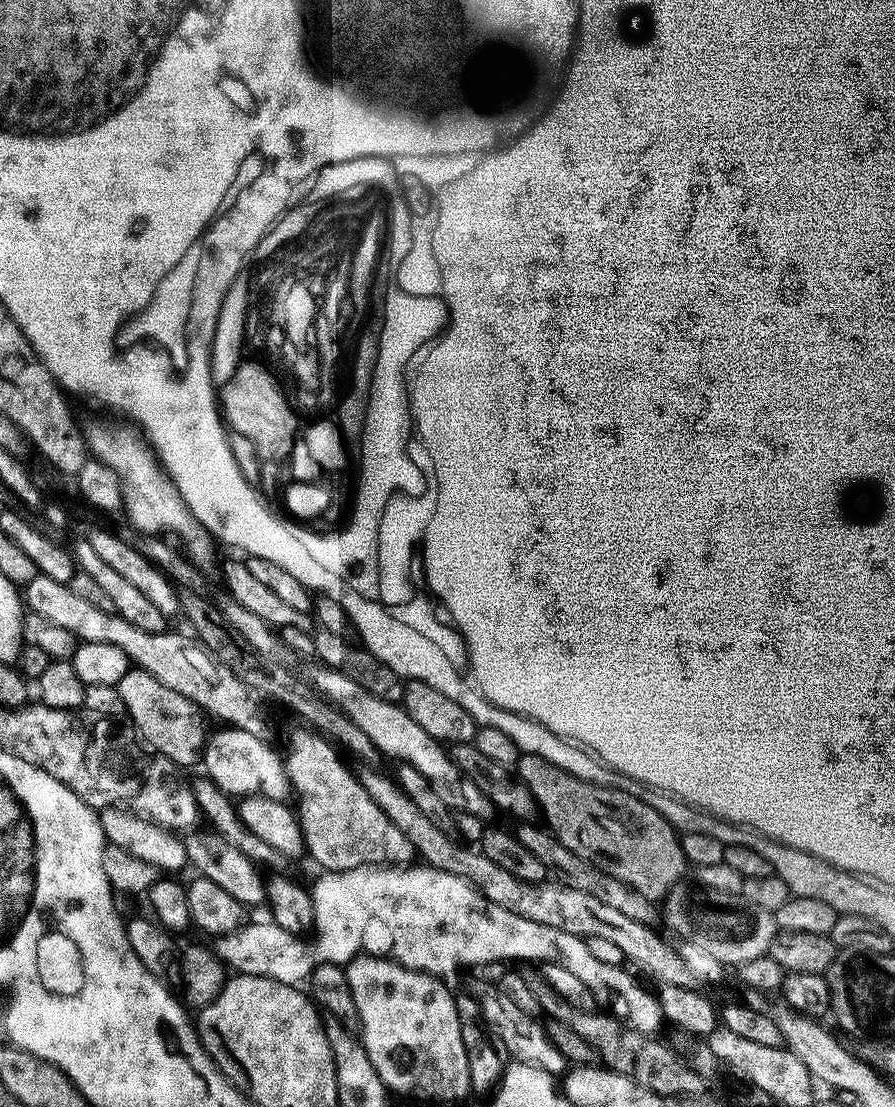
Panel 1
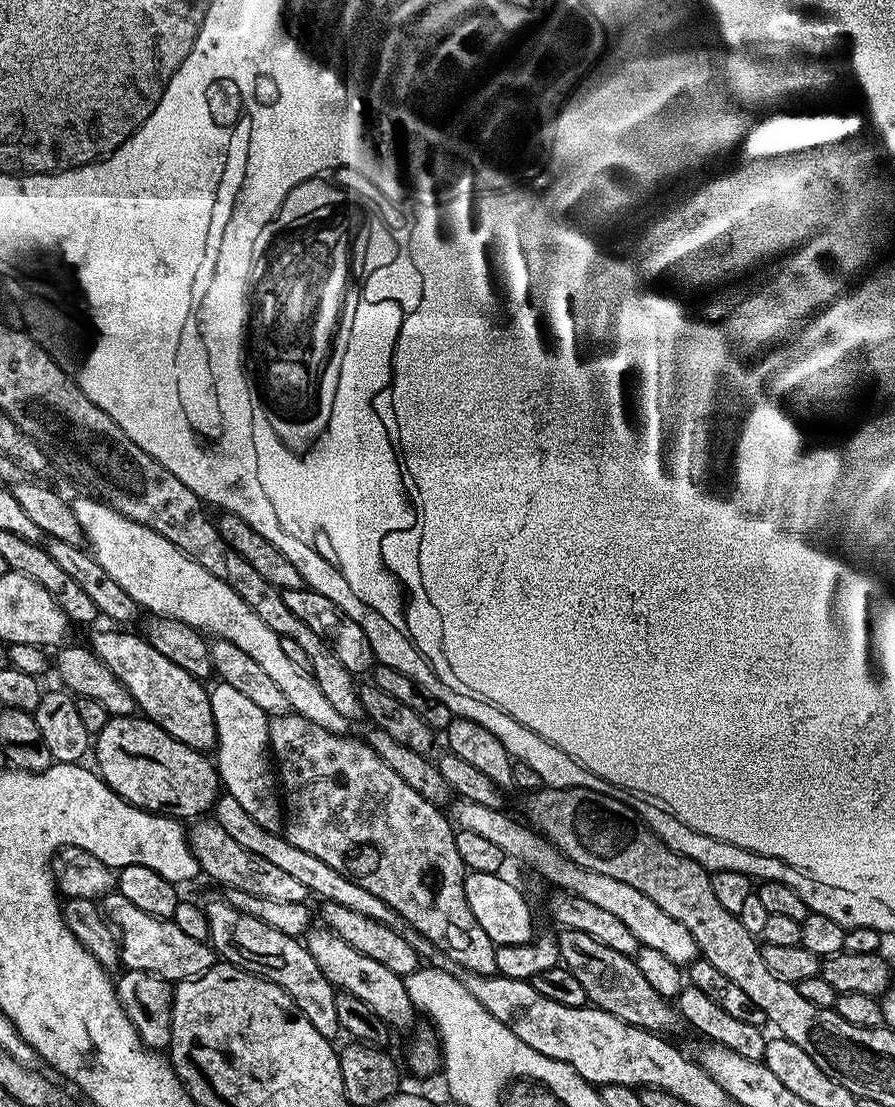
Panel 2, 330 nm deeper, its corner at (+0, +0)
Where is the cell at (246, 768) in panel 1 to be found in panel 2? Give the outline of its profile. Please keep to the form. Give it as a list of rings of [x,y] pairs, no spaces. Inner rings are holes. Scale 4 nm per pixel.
[[[132,630],[96,632],[90,649],[93,655],[107,666],[134,698],[137,709],[153,720],[166,734],[178,742],[197,750],[208,750],[216,743],[216,727],[210,706],[210,692],[196,677],[186,674],[182,666],[174,666],[170,658],[162,658],[143,635],[135,636]]]

